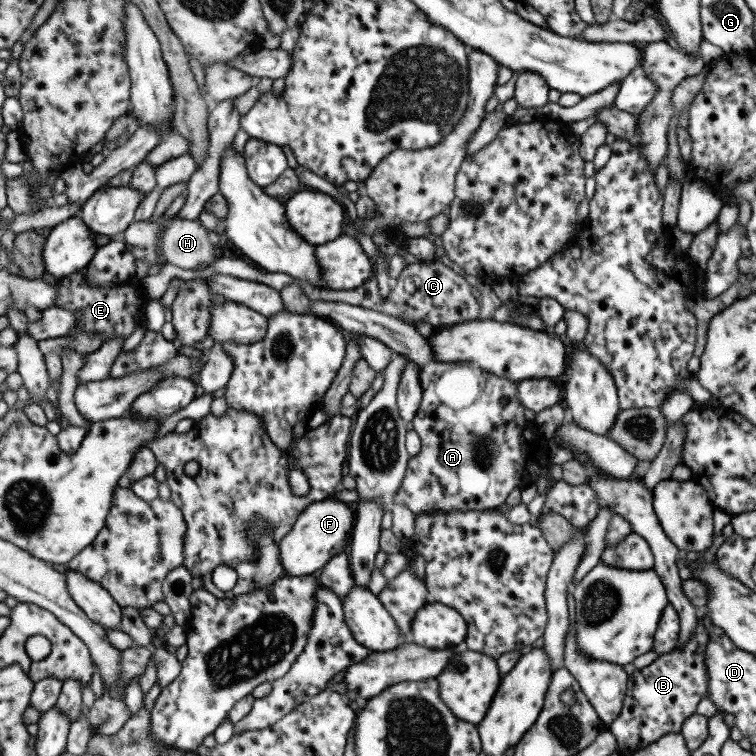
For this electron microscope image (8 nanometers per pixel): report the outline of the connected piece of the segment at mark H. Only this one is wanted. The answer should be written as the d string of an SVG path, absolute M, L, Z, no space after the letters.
M176 219L163 232L162 253L166 263L184 270L196 270L199 265L208 266L216 260L215 241L200 220Z

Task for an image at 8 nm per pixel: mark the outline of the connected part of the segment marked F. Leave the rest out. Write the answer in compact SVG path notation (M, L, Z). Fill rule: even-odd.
M333 497L309 504L298 516L294 527L279 543L280 560L286 576L317 574L334 556L348 549L355 523L356 509L353 505Z

